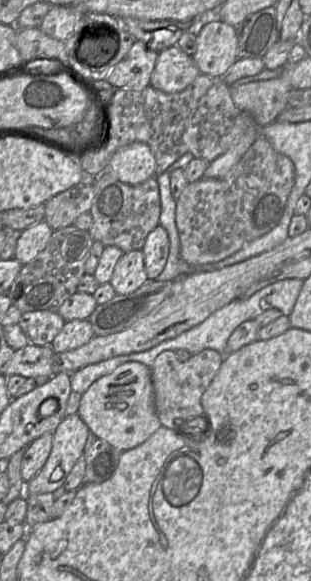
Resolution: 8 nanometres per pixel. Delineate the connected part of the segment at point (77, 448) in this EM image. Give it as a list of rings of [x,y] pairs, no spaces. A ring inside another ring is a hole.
[[[77,413],[66,416],[53,433],[50,455],[39,473],[26,483],[25,495],[53,493],[62,487],[83,455],[90,430]]]

